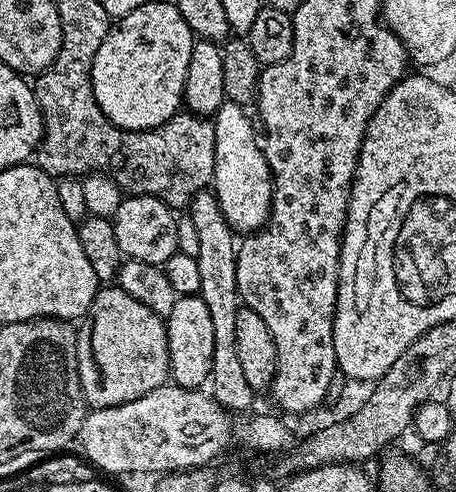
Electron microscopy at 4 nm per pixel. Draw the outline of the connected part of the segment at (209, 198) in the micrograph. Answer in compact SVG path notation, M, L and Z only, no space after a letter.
M206 188L199 191L189 202L187 214L195 224L196 233L199 235L200 247L196 258L199 264L199 288L201 289L199 296L207 304L207 309L211 311L211 324L215 324L213 370L209 373L211 393L213 399L226 410L245 412L250 409L248 406L255 398L255 391L251 388L251 384L247 384L235 344L235 316L241 302L241 294L237 290L238 243L235 241L235 231L224 218L217 195L212 189Z

